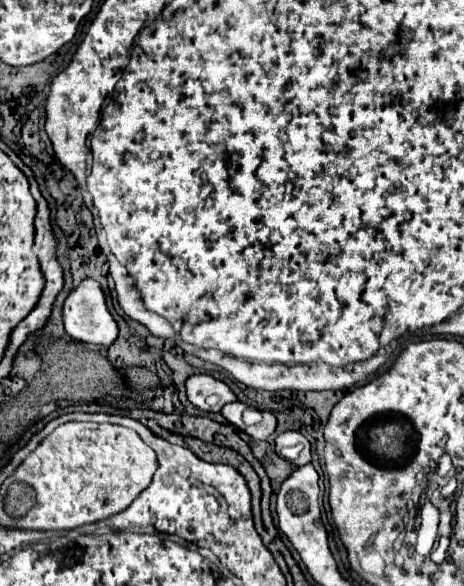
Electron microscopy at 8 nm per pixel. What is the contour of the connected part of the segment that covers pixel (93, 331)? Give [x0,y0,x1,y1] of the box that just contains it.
[63,279,117,345]

